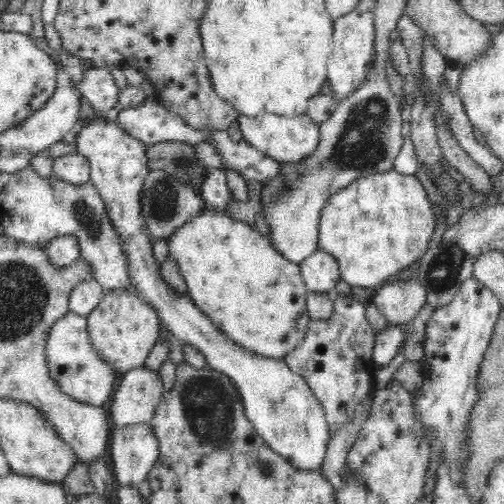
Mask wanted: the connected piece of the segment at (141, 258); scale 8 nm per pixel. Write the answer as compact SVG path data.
M105 116L86 121L77 132L75 141L77 152L89 162L89 180L104 199L108 217L122 239L131 286L154 307L172 338L198 349L210 368L231 378L242 398L247 418L272 450L291 461L298 470L319 468L332 436L325 420L325 410L305 378L290 370L282 358L262 357L236 344L193 303L187 290L178 294L163 281L142 216L141 192L151 171L147 165L147 145L128 135L116 121Z

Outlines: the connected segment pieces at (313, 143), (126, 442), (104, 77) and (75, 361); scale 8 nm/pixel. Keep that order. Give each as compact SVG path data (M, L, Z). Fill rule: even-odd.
M268 113L255 117L239 115L237 120L242 138L248 144L264 155L284 163L295 163L302 158L308 158L320 142L319 123L314 122L306 114L282 116Z
M141 423L111 432L110 454L118 486L137 486L159 457L159 444L150 424Z
M90 67L85 70L78 86L81 96L88 100L88 104L105 113L117 106L120 94L120 88L114 83L110 71L109 67Z
M65 314L50 329L46 346L46 365L50 377L59 384L60 391L87 405L101 407L112 396L118 373L98 357L92 348L87 331L87 315Z

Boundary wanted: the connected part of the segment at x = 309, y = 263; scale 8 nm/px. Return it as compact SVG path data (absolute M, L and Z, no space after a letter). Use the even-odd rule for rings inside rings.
M319 249L299 263L299 270L311 294L326 293L341 279L337 260Z

